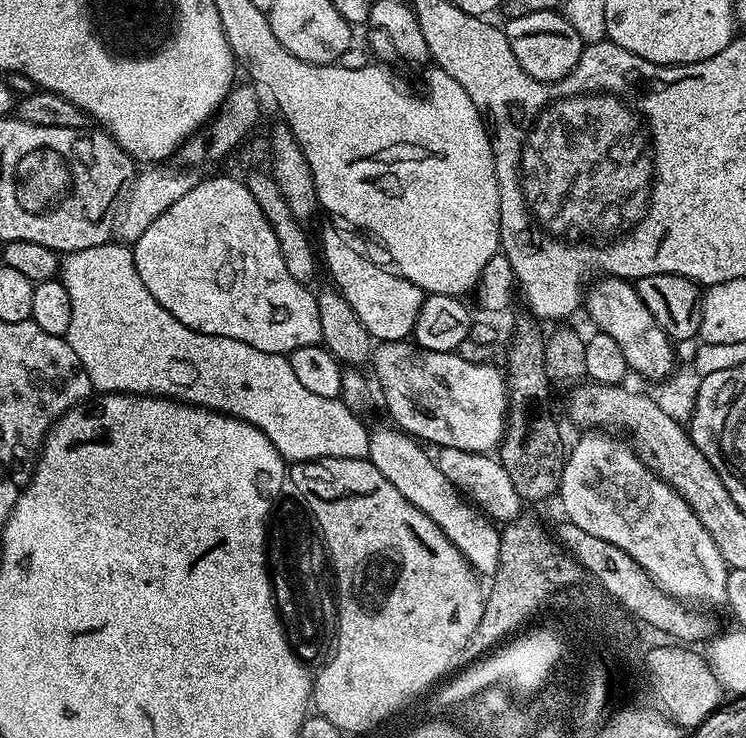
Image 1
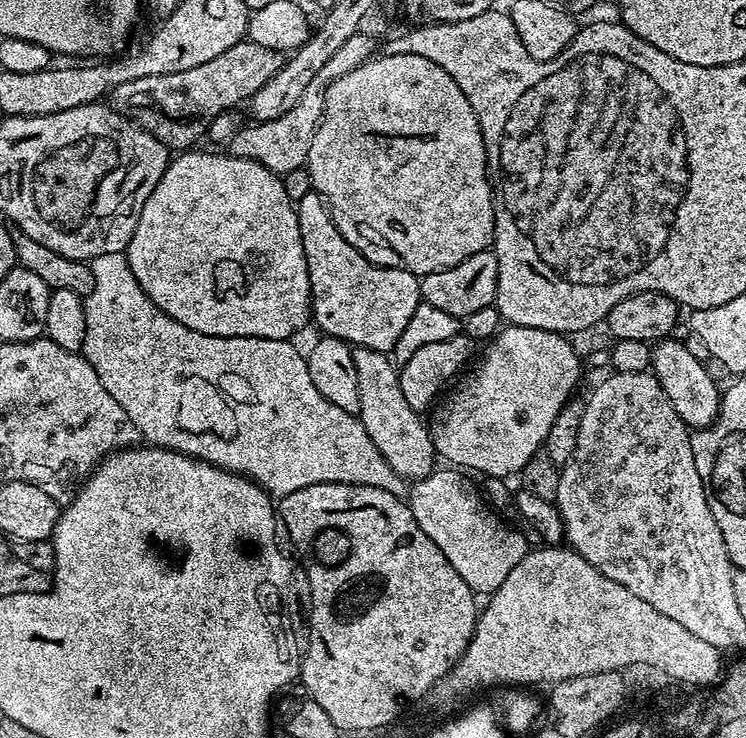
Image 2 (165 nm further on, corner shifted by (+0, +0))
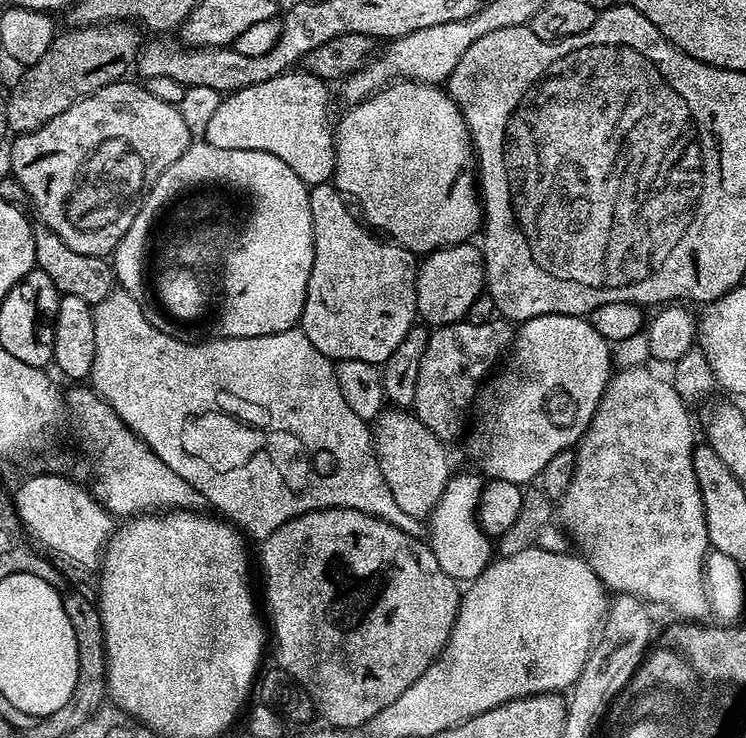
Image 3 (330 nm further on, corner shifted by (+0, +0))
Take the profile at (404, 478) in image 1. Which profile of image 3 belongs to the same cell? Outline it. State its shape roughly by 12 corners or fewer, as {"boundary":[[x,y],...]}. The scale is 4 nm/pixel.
{"boundary":[[455,473],[430,514],[429,547],[464,584],[494,556],[484,482]]}

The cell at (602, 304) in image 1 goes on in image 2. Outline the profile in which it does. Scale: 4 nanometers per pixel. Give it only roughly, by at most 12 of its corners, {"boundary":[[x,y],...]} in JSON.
{"boundary":[[676,338],[650,368],[689,429],[716,421],[721,385]]}

